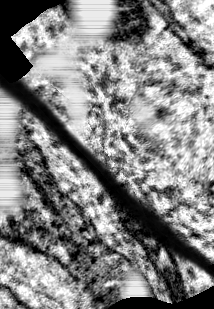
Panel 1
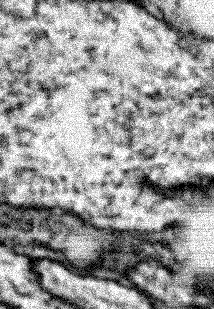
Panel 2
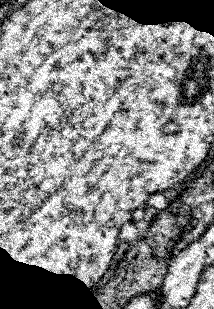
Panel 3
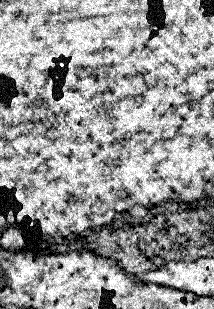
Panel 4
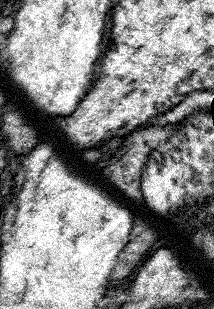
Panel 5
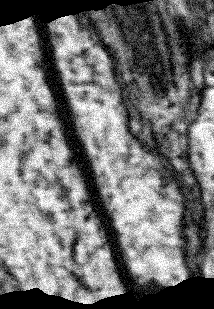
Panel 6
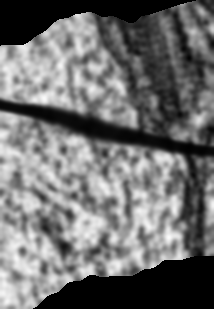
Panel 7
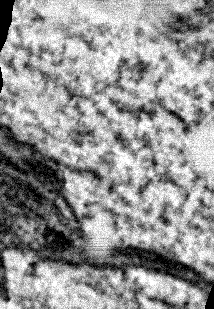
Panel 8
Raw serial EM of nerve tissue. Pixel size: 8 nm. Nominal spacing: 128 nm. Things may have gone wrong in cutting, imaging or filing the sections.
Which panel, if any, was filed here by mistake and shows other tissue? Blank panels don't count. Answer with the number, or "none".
5

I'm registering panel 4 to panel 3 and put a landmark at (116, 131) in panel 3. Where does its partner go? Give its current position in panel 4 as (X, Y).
(81, 155)

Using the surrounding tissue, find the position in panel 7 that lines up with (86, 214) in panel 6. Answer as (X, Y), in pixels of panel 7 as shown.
(67, 201)

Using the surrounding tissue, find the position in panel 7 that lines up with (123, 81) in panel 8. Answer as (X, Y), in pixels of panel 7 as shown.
(24, 141)

